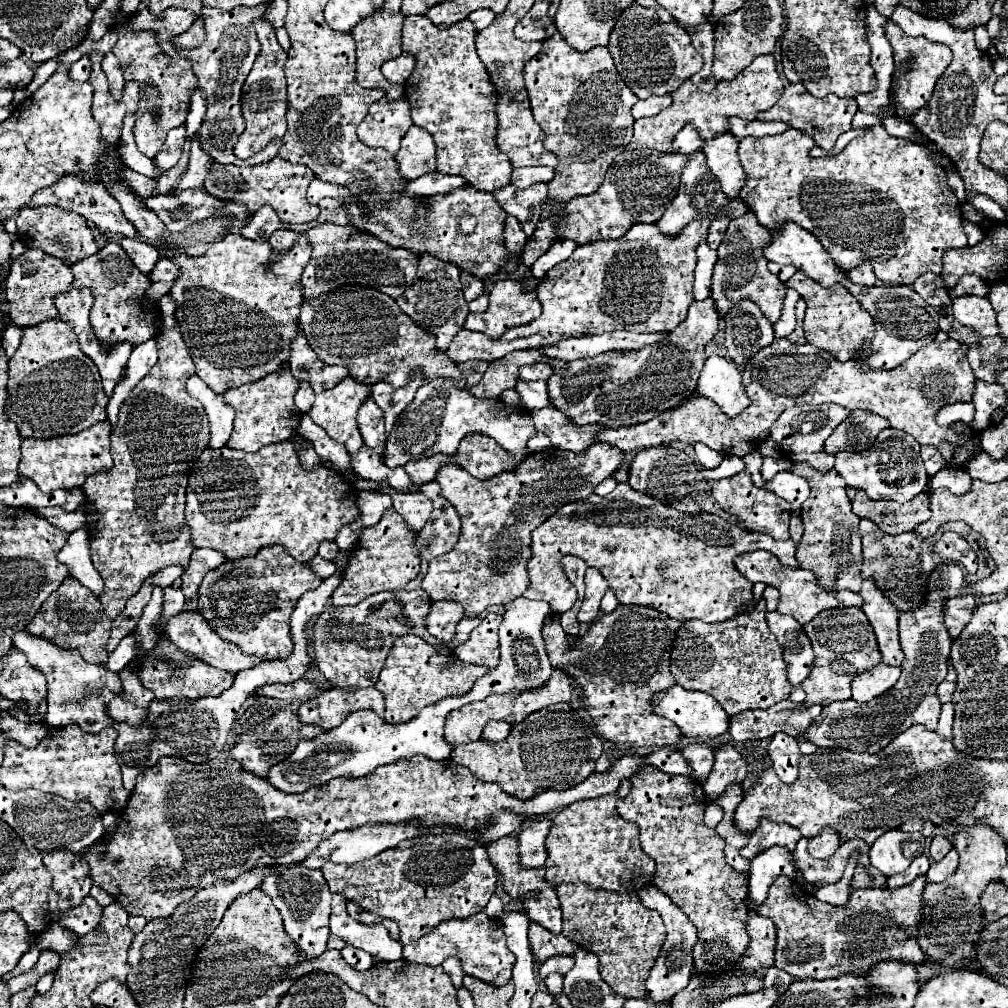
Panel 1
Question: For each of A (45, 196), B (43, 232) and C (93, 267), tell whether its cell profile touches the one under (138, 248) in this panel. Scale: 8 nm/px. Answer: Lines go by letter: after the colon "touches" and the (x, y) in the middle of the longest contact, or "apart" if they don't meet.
A: touches (130, 237)
B: apart
C: touches (131, 260)

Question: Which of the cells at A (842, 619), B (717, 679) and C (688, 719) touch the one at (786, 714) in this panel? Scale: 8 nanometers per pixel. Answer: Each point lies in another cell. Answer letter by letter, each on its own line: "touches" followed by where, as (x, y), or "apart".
A: touches (812, 705)
B: touches (759, 708)
C: touches (729, 723)

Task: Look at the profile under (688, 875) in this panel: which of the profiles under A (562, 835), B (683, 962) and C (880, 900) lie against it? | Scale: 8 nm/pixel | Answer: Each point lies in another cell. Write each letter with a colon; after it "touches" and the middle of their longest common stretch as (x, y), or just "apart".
A: touches (638, 830)
B: touches (686, 916)
C: touches (745, 902)

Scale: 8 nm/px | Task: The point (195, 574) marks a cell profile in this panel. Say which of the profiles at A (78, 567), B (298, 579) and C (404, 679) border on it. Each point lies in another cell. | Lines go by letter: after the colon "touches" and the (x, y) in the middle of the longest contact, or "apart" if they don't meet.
A: apart
B: touches (204, 576)
C: apart

